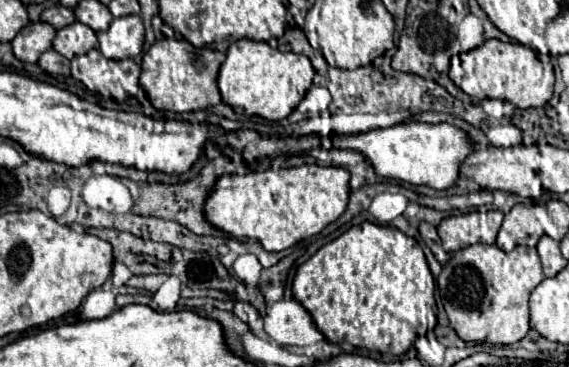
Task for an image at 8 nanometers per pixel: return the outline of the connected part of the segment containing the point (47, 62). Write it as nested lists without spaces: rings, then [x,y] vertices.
[[[55,49],[45,51],[39,57],[39,65],[51,75],[69,75],[69,61],[63,55],[59,55]]]

